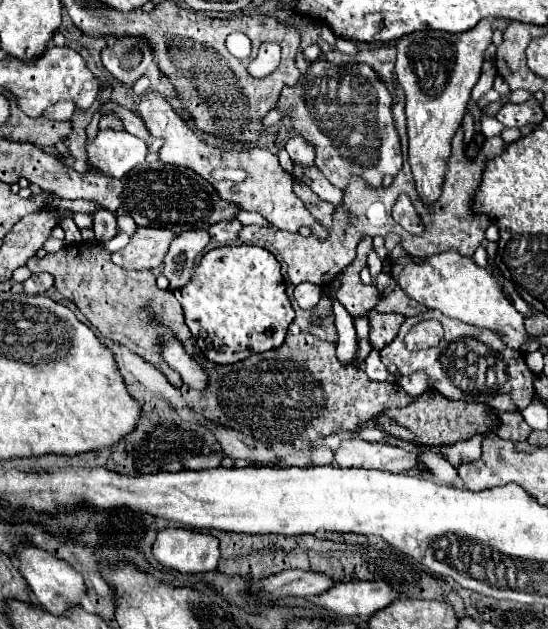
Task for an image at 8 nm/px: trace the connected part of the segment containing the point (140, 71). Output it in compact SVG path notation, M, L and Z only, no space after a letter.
M116 37L114 43L102 51L104 67L126 87L132 87L136 79L146 75L151 81L151 88L156 88L160 71L152 61L152 47L140 37Z

